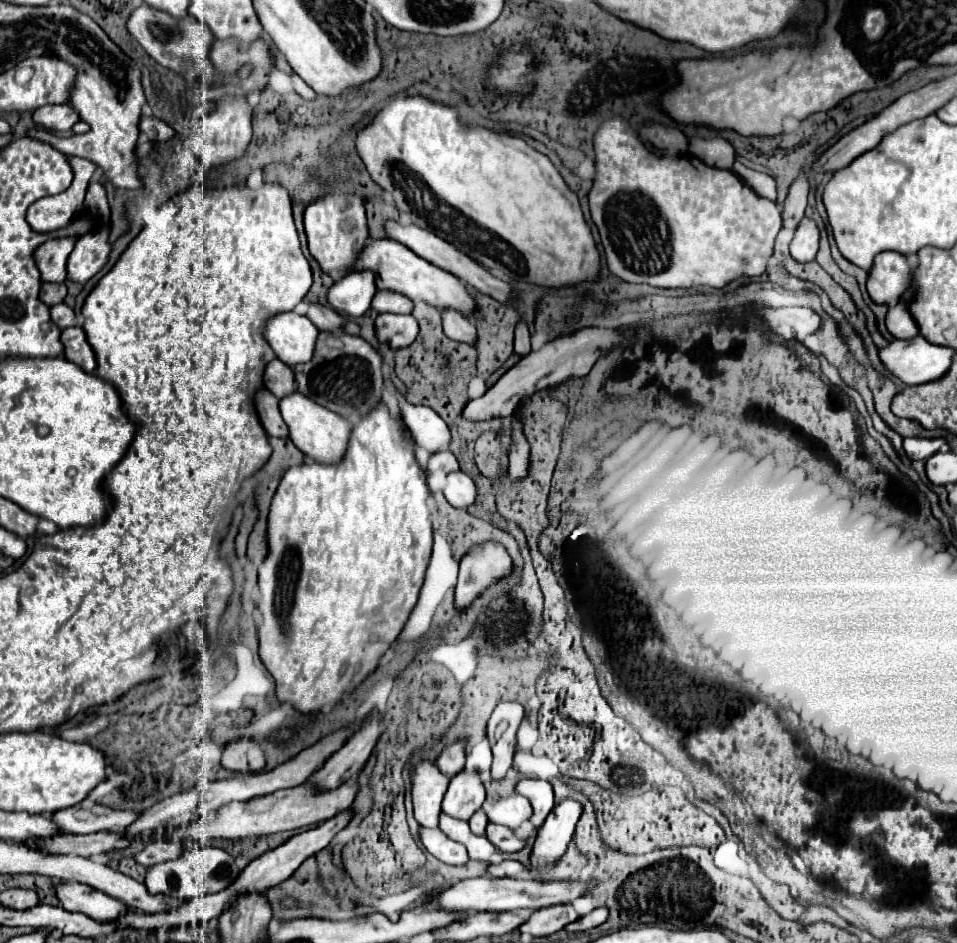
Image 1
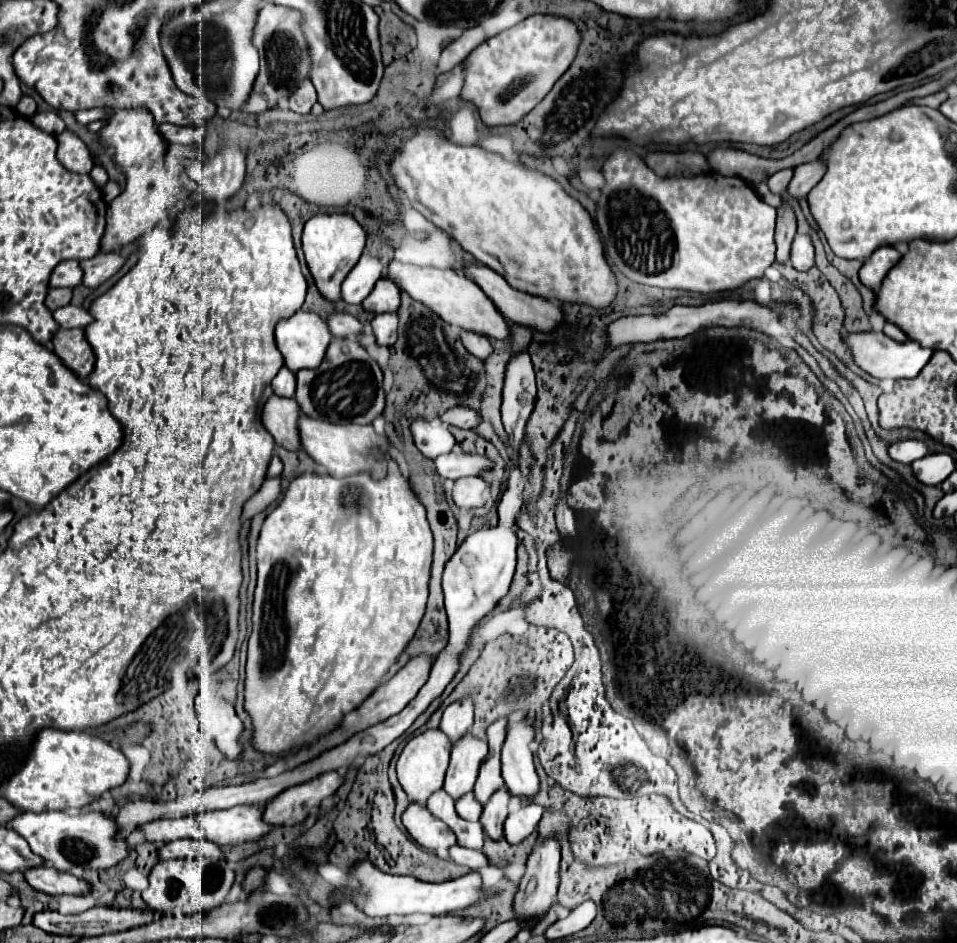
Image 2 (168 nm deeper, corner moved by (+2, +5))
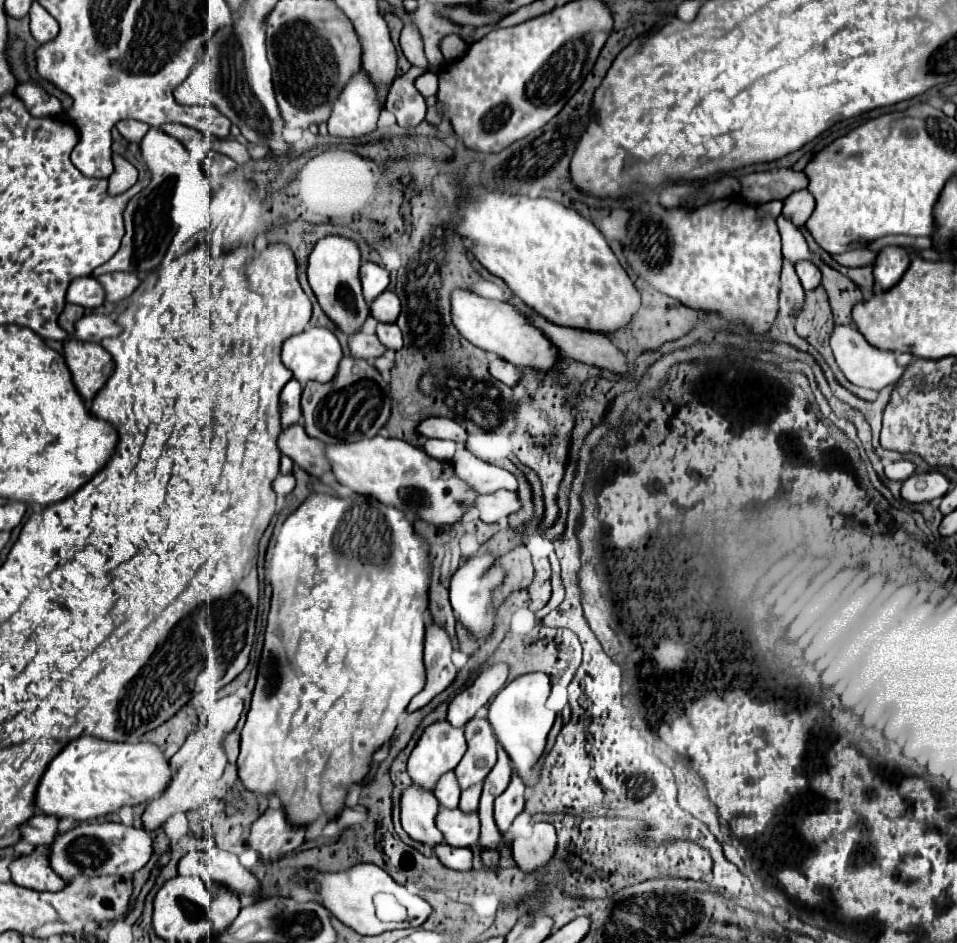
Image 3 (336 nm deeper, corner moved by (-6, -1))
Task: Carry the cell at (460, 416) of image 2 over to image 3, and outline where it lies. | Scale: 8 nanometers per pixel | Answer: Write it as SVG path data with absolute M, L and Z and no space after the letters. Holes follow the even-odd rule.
M430 417L420 423L420 435L434 437L434 439L450 439L456 443L466 443L468 433L464 427L460 427L456 421L446 417Z

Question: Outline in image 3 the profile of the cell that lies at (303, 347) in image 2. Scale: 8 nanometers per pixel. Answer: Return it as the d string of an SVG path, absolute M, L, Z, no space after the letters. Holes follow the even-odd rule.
M308 327L302 333L288 337L282 345L282 363L294 373L294 379L298 379L302 385L306 385L308 381L320 381L320 383L332 381L334 373L338 371L340 359L342 359L342 347L336 335L326 327Z

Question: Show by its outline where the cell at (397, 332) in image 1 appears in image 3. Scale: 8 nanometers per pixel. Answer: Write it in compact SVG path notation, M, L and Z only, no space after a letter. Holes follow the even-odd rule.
M378 323L376 335L378 335L380 343L382 343L386 349L398 351L398 349L402 347L402 333L400 333L400 329L398 329L396 323Z

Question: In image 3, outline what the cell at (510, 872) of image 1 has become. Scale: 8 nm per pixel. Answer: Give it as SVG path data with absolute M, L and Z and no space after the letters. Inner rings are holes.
M448 843L436 845L438 859L456 871L470 871L472 869L472 851L468 847L452 847Z

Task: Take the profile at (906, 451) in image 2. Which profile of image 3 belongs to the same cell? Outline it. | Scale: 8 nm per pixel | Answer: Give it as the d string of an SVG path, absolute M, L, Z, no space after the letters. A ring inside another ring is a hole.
M894 461L894 463L886 465L884 471L886 471L886 477L888 477L888 479L904 481L904 479L908 479L910 475L914 475L916 465L914 465L912 461Z

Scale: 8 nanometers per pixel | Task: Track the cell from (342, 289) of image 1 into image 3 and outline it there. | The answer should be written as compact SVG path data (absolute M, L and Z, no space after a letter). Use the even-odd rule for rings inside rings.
M362 263L360 267L360 281L362 281L362 293L366 303L372 303L380 293L384 293L390 285L390 273L380 267L378 263Z

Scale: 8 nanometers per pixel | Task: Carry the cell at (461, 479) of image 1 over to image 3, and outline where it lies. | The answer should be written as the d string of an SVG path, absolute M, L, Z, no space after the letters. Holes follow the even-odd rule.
M496 491L496 493L480 495L474 501L474 511L478 519L482 519L484 523L496 523L502 517L516 513L518 509L520 509L520 501L516 493L510 493L510 491Z

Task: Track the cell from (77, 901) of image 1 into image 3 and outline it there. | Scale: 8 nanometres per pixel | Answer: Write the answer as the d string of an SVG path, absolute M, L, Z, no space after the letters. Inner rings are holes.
M38 847L32 855L18 857L16 861L12 861L10 873L16 885L36 891L60 891L64 889L64 885L68 885L50 869L46 847Z

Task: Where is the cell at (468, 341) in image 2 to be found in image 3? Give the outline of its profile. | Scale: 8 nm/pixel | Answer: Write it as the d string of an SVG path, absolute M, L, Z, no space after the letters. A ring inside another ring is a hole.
M488 353L488 369L494 379L506 383L508 387L512 387L520 379L520 371L512 363L504 361L502 357L498 357L494 353Z

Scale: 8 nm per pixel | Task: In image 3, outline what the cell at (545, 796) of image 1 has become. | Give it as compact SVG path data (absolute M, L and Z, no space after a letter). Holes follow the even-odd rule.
M528 673L508 683L496 695L496 699L490 703L488 709L488 721L496 731L500 745L510 755L514 763L514 771L522 781L526 781L526 775L534 769L534 765L542 757L546 747L546 737L556 717L556 713L546 705L548 695L550 695L550 677L546 673Z

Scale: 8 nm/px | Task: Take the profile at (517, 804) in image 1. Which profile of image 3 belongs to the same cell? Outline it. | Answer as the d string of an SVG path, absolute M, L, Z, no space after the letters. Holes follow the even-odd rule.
M534 823L532 833L516 837L512 841L512 855L522 871L534 871L542 867L556 849L556 831L550 823Z

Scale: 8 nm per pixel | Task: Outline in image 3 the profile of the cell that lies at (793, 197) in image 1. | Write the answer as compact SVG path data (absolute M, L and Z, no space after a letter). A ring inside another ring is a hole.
M784 259L784 265L782 265L782 289L788 297L788 303L792 307L792 315L796 315L796 311L800 309L800 305L804 303L804 289L800 285L800 279L796 275L796 269L794 269L794 263Z

